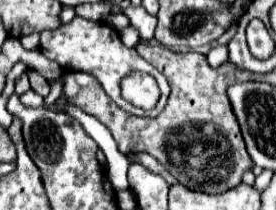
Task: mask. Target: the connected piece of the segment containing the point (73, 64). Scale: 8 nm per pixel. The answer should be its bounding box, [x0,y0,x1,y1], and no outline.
[41,17,170,117]

